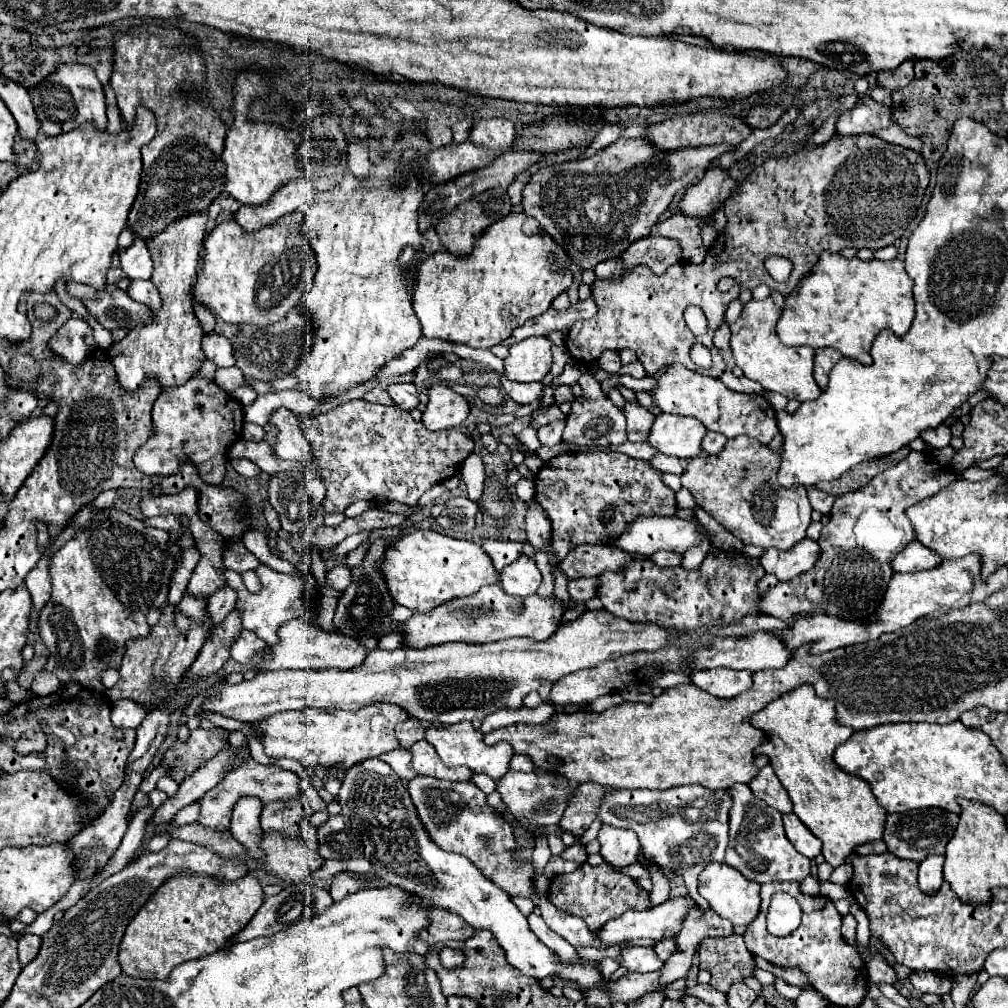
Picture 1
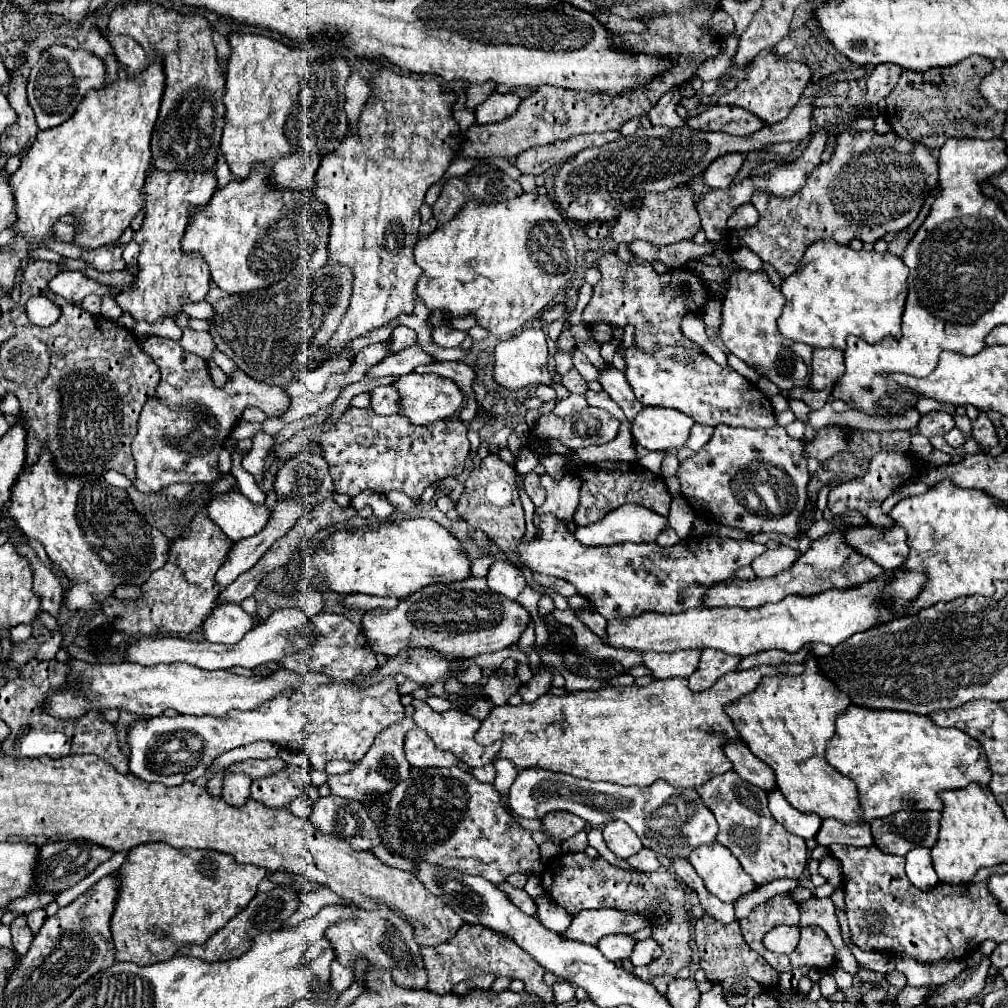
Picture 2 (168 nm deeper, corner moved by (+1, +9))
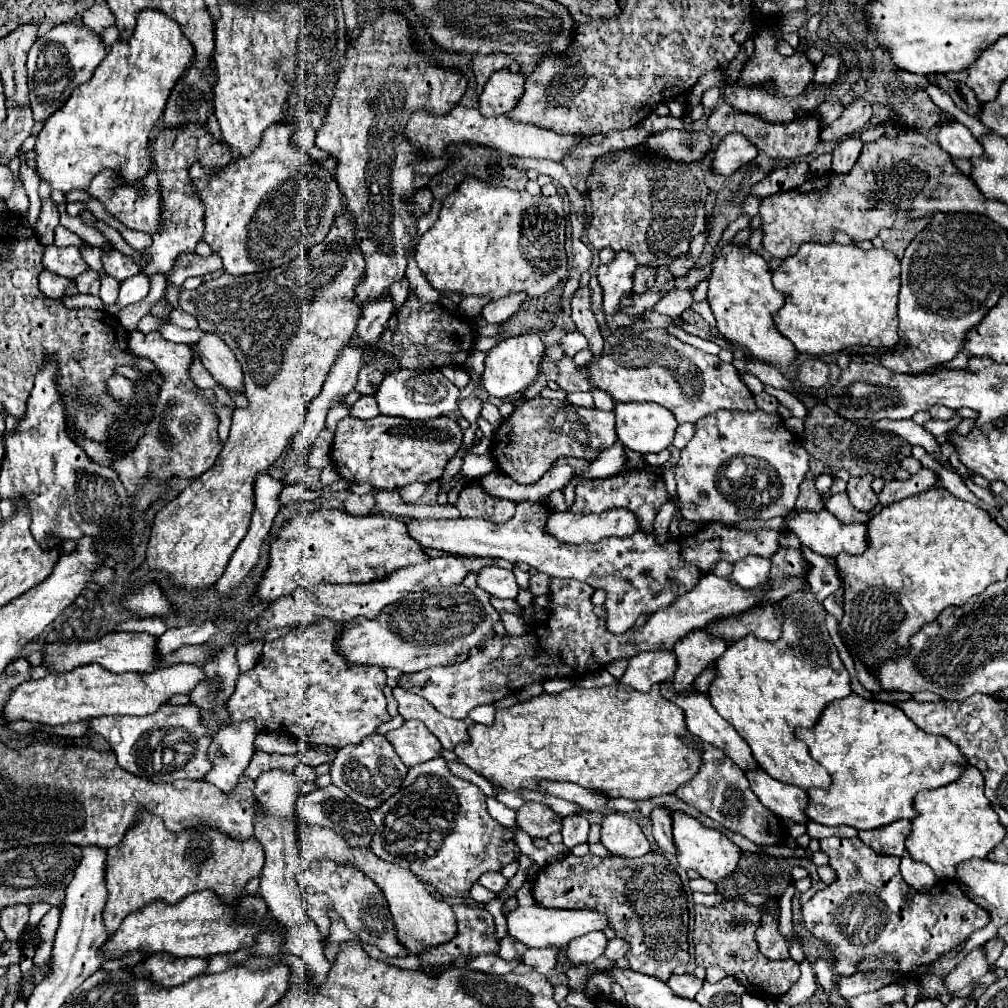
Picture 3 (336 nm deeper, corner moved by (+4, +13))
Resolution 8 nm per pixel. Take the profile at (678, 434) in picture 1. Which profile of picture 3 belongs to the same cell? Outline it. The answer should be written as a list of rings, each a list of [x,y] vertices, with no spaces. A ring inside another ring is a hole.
[[[616,404],[618,440],[636,452],[660,452],[674,440],[678,422],[660,404]]]

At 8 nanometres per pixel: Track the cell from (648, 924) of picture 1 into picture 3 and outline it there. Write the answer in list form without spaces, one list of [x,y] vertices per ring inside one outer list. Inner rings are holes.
[[[530,884],[518,890],[520,908],[508,914],[508,934],[530,948],[544,948],[544,946],[566,946],[574,938],[580,938],[592,930],[608,928],[608,920],[602,912],[596,910],[548,910],[536,904],[530,904]]]

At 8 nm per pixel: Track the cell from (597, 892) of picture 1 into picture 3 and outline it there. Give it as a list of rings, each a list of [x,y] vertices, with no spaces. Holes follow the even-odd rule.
[[[568,852],[564,858],[558,858],[544,866],[536,880],[534,880],[534,890],[532,890],[534,900],[540,906],[546,908],[590,908],[598,910],[608,916],[610,928],[618,932],[620,938],[630,940],[630,968],[648,976],[654,976],[662,982],[670,978],[676,966],[688,964],[688,906],[686,906],[686,892],[678,876],[678,864],[674,858],[660,854],[660,852],[650,852],[642,858],[622,858],[622,856],[612,856],[612,858],[598,858],[598,856],[582,856],[576,858],[572,852]]]

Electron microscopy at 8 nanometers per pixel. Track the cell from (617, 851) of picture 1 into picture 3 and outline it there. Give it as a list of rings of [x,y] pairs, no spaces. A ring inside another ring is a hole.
[[[622,812],[602,818],[602,844],[616,856],[640,858],[650,852],[650,844],[640,826]]]

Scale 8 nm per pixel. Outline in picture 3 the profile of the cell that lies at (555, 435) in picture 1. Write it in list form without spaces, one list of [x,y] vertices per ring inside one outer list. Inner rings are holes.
[[[572,392],[572,394],[568,394],[566,400],[568,400],[570,404],[574,404],[574,406],[594,408],[594,400],[592,400],[592,394],[590,394],[590,392]]]

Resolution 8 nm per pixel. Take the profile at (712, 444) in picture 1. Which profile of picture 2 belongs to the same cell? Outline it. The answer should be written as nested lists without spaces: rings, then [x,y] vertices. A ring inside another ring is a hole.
[[[695,424],[695,426],[691,428],[691,434],[689,434],[689,442],[685,442],[685,446],[687,446],[689,450],[697,452],[701,446],[705,446],[705,444],[707,444],[707,440],[709,440],[711,436],[713,436],[713,428]]]

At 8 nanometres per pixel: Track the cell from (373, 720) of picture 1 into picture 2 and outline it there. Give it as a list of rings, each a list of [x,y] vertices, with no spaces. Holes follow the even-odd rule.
[[[319,612],[317,616],[311,618],[311,624],[315,628],[315,644],[309,652],[299,652],[297,656],[287,656],[279,664],[281,670],[295,672],[301,676],[313,674],[313,672],[324,673],[331,678],[329,684],[321,688],[311,688],[307,682],[303,682],[301,688],[293,692],[285,692],[285,696],[275,696],[273,700],[267,700],[261,704],[261,708],[249,710],[249,712],[229,712],[229,716],[185,716],[177,714],[175,718],[139,718],[135,720],[129,730],[127,730],[127,746],[129,746],[129,772],[135,774],[141,780],[147,782],[159,782],[165,786],[177,786],[181,782],[195,782],[201,778],[213,764],[213,760],[237,746],[245,746],[257,740],[267,740],[275,742],[281,748],[289,750],[301,750],[305,752],[315,770],[325,770],[325,764],[329,760],[349,760],[357,762],[365,756],[365,752],[371,748],[373,738],[391,726],[397,720],[403,720],[403,706],[401,706],[401,696],[399,696],[399,686],[393,678],[389,680],[379,680],[375,684],[357,684],[357,675],[368,675],[373,673],[378,662],[375,654],[365,646],[365,636],[359,626],[355,626],[347,616],[335,614],[335,612]]]

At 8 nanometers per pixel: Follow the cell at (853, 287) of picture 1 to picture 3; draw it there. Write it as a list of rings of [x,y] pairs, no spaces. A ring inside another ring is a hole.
[[[802,244],[800,250],[786,258],[772,276],[774,288],[786,294],[786,304],[774,314],[774,322],[782,336],[786,336],[800,354],[820,356],[840,352],[842,348],[872,346],[894,348],[898,344],[898,290],[900,290],[900,260],[884,248],[852,248],[832,244]]]

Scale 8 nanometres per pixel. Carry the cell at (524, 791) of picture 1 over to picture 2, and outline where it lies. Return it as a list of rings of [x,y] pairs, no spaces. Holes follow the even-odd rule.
[[[527,768],[517,774],[509,790],[509,804],[513,814],[521,818],[543,818],[547,812],[569,810],[571,814],[577,814],[587,824],[597,828],[611,820],[623,820],[637,832],[645,848],[651,848],[657,854],[669,858],[687,858],[697,846],[711,844],[717,836],[715,816],[701,802],[697,790],[677,790],[663,780],[657,780],[649,788],[617,786],[611,782],[591,782],[573,778],[569,774]]]

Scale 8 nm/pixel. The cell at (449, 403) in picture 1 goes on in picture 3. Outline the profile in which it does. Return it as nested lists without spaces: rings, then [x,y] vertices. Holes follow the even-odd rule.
[[[402,368],[384,376],[376,392],[376,400],[378,400],[380,412],[386,416],[400,416],[416,422],[426,422],[426,420],[456,412],[460,390],[438,368],[422,368],[422,370]]]

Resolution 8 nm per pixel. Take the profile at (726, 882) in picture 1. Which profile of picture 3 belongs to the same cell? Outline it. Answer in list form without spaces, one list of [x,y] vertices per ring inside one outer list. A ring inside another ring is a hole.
[[[674,812],[672,820],[674,820],[672,822],[674,842],[676,842],[676,848],[678,848],[678,864],[684,870],[696,870],[702,878],[706,878],[714,884],[722,882],[724,878],[728,878],[736,870],[736,866],[742,858],[742,850],[724,832],[710,830],[710,828],[702,826],[696,818],[692,818],[684,812]]]

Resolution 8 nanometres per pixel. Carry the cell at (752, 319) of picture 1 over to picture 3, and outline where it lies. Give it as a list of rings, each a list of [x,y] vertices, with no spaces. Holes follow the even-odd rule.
[[[730,244],[724,246],[722,256],[714,262],[708,284],[710,284],[708,302],[716,318],[716,328],[726,340],[742,346],[746,354],[762,362],[776,364],[782,368],[788,368],[794,364],[794,360],[798,358],[798,352],[790,344],[790,340],[786,340],[778,332],[772,318],[772,314],[784,306],[786,294],[778,292],[772,286],[770,266],[760,254],[750,252],[748,248],[742,248],[742,246],[730,246]]]

